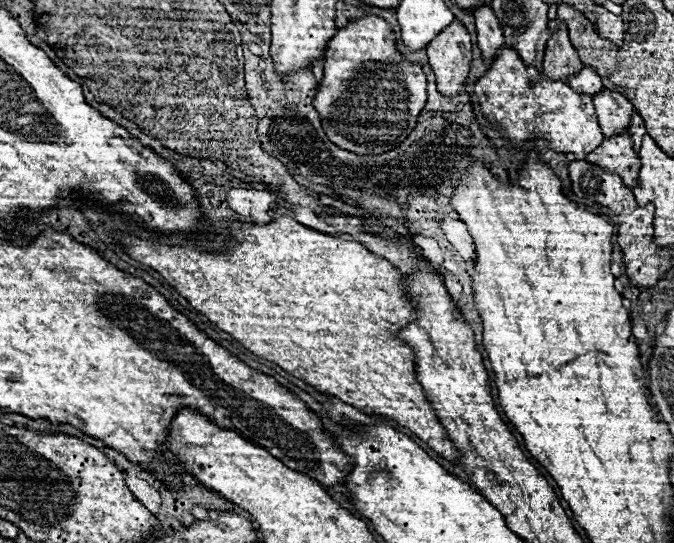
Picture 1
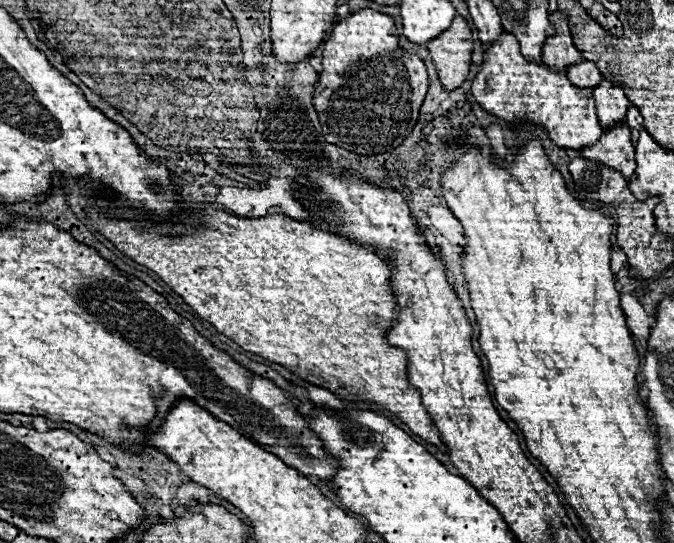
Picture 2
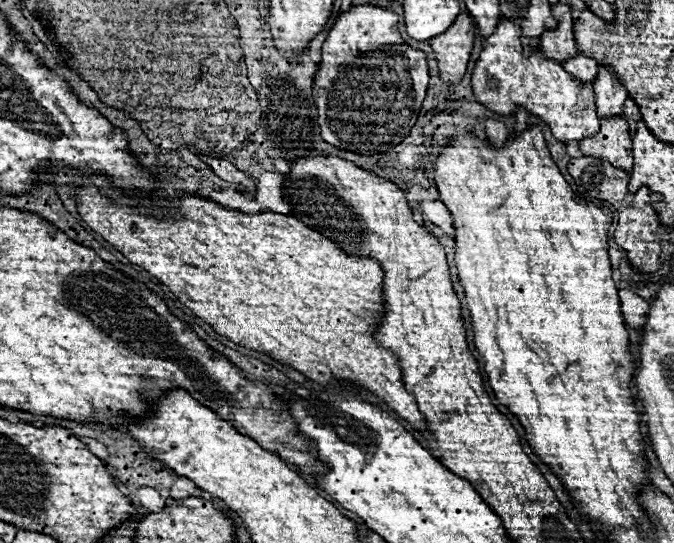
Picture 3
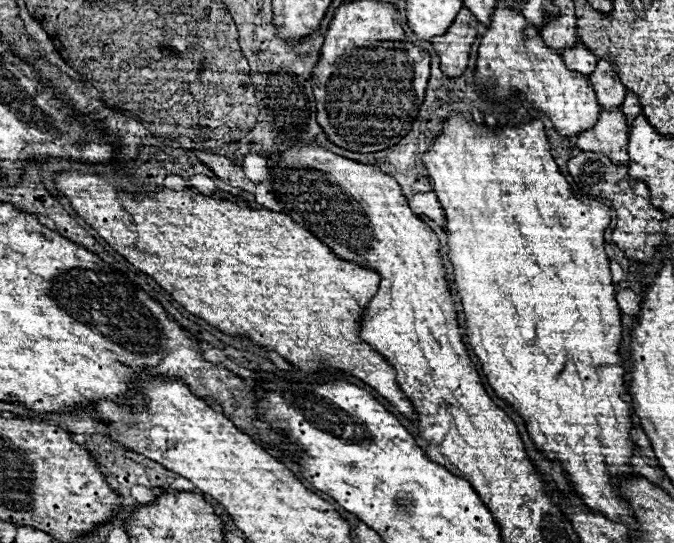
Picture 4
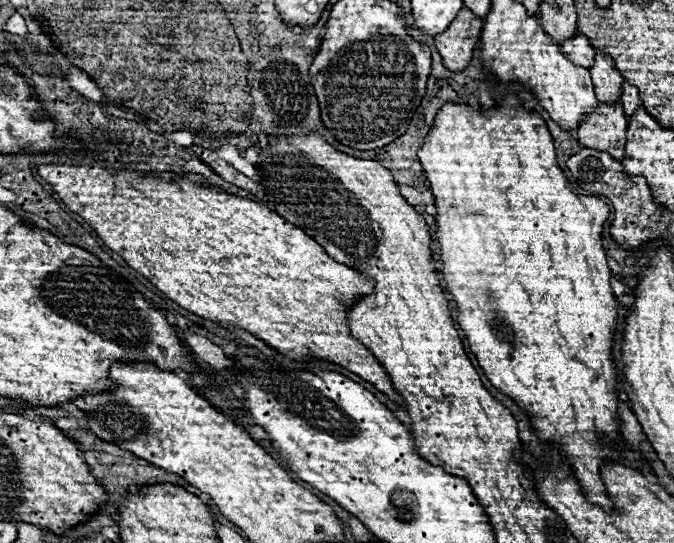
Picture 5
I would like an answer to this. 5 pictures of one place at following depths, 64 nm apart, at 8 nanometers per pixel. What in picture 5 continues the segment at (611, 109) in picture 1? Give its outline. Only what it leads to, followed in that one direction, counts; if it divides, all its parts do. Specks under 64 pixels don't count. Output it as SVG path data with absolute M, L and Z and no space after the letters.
M598 50L594 58L594 66L590 68L594 88L596 88L596 98L600 102L618 102L622 94L622 82L624 78L618 74L614 60Z

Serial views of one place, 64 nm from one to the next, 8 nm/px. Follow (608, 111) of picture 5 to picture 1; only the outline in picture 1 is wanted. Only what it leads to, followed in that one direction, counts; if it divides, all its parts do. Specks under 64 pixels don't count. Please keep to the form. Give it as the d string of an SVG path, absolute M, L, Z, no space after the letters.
M628 132L604 138L604 142L590 154L586 154L586 160L592 164L598 164L600 168L614 172L622 176L626 186L634 186L638 180L640 162L632 148L632 138Z

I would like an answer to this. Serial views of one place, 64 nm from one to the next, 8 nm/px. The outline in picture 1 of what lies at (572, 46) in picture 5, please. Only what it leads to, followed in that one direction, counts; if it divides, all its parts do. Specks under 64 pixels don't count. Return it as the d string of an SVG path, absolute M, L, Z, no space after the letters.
M584 66L578 74L570 76L570 78L568 78L568 84L570 84L576 92L590 94L590 96L598 94L598 90L604 88L600 76L598 76L598 74L594 72L594 68L590 68L590 66Z

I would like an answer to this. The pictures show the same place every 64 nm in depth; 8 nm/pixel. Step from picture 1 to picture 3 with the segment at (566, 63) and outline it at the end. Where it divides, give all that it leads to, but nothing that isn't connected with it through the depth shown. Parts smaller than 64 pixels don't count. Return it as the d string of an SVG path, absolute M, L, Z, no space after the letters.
M558 4L554 10L556 10L554 16L558 20L558 26L554 30L546 30L540 36L540 48L546 58L564 62L566 58L578 52L574 32L572 32L572 10L570 6L564 6L564 4Z

